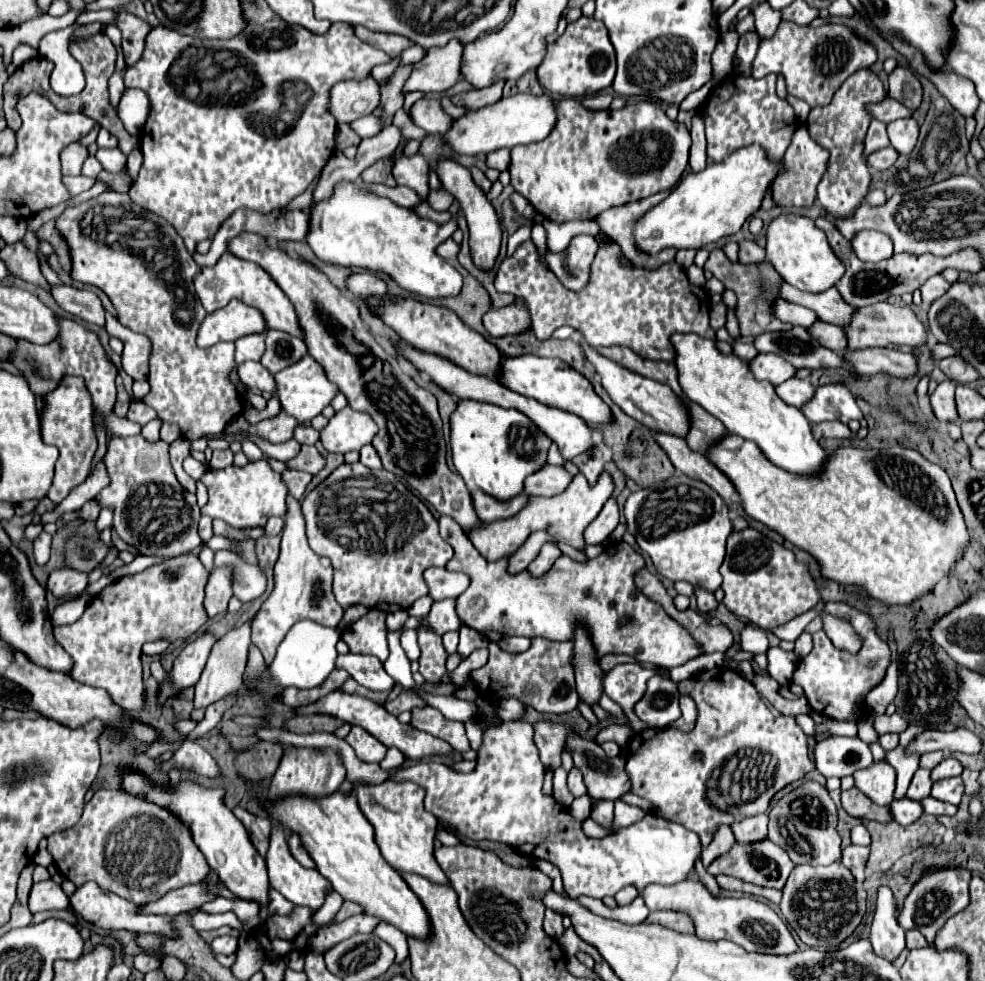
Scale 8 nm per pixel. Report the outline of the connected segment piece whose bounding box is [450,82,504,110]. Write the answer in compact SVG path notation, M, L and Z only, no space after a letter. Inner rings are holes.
M496 82L488 88L480 88L480 90L468 90L468 92L462 92L462 94L456 94L452 96L452 104L456 106L468 106L468 110L476 110L476 108L482 108L486 104L494 104L500 100L502 96L502 88L504 88L504 82Z

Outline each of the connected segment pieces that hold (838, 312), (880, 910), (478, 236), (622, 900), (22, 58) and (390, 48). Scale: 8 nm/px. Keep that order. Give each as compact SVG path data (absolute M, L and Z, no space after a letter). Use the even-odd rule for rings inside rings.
M786 282L780 284L780 296L788 302L806 306L810 310L816 310L816 314L820 314L820 320L836 324L836 326L844 326L850 322L850 316L854 312L854 306L846 304L838 290L826 290L826 294L804 294L800 290L796 290L794 286L788 286Z
M888 886L878 888L878 900L876 900L876 912L872 920L870 940L872 948L878 956L886 960L894 960L906 946L904 940L906 932L894 918L894 898L892 890Z
M442 160L438 164L438 178L440 178L444 190L448 190L460 202L460 210L468 222L468 228L470 228L470 250L472 250L474 264L482 270L490 270L496 262L496 256L500 250L500 238L502 238L502 228L500 228L500 220L498 220L496 210L486 200L484 192L474 184L468 168L460 166L458 162Z
M626 886L626 888L622 888L614 898L616 898L616 902L618 902L620 906L624 906L624 904L632 902L638 894L640 894L640 892L636 890L636 886Z
M18 44L14 54L12 54L12 64L18 68L18 66L22 66L24 62L28 62L28 60L32 60L36 56L38 56L36 48L32 48L30 44Z
M354 26L354 34L356 34L362 42L366 42L366 44L370 44L370 46L374 46L374 48L384 50L384 52L386 52L388 56L392 56L392 58L396 58L406 46L412 44L412 42L410 42L408 38L404 38L404 36L372 32L372 30L364 28L364 26Z

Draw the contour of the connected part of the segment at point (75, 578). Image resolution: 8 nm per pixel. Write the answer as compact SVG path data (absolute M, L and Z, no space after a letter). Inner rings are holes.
M56 568L50 572L48 590L56 598L74 598L88 586L88 574L80 574L80 570L72 568Z

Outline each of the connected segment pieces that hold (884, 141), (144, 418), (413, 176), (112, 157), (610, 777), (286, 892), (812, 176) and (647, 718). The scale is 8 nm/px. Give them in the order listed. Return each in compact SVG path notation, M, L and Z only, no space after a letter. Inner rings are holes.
M872 120L870 128L868 128L868 134L864 138L864 156L872 154L880 148L886 148L886 146L890 146L888 136L886 136L886 124L878 122L878 120Z
M132 402L130 408L128 408L126 418L132 420L132 422L136 422L136 424L140 424L140 426L144 426L148 420L156 418L156 412L150 406L146 406L144 402Z
M414 154L412 158L400 156L400 160L394 162L392 174L394 174L398 184L416 190L416 194L420 194L420 198L424 198L424 200L428 198L428 192L430 192L430 186L428 186L430 168L428 168L428 162L420 154Z
M114 148L114 150L100 150L100 158L102 158L102 168L106 172L118 174L126 166L126 154L122 150L118 150L118 148Z
M578 732L568 734L564 750L572 754L574 766L582 770L588 794L592 798L616 800L630 790L630 780L624 770L624 756L606 758L604 750L598 744L582 738Z
M274 824L272 826L272 836L270 836L270 850L266 854L266 866L268 866L268 878L270 878L270 886L274 890L278 890L284 898L288 898L290 902L294 902L296 906L308 906L310 910L318 910L326 896L330 894L332 886L330 882L316 870L316 868L304 868L296 862L296 858L292 858L290 850L288 850L288 842L286 842L286 834L284 830Z
M802 124L794 138L792 138L792 144L788 146L786 150L786 156L782 160L784 168L782 172L776 176L776 182L774 182L774 198L780 202L780 206L810 206L814 200L816 200L816 186L826 170L826 158L828 158L828 152L818 146L810 136L808 136L808 130L804 130L806 126Z
M652 676L648 680L648 690L640 702L636 702L636 716L652 728L664 728L670 722L680 718L678 706L678 690L676 684L662 676Z

